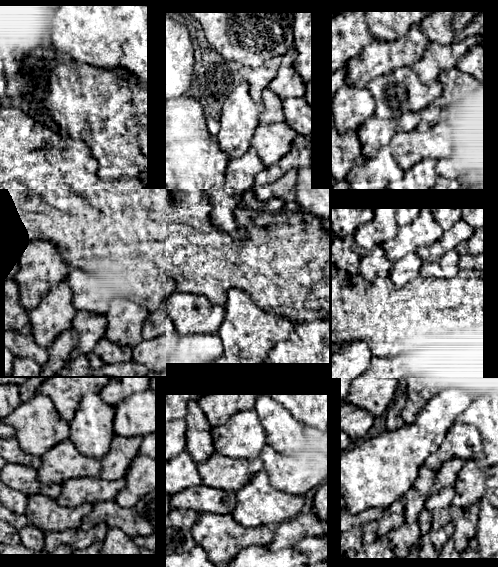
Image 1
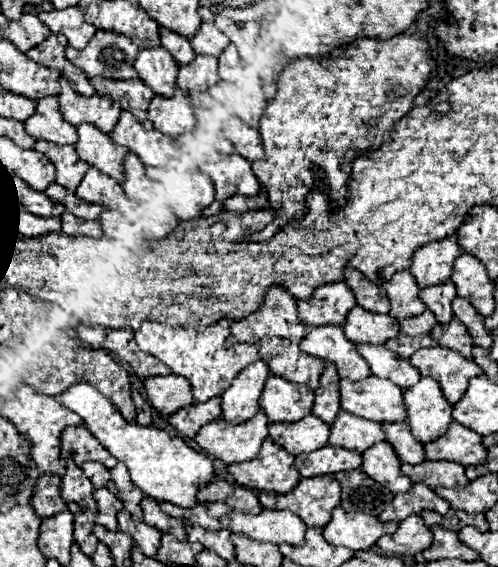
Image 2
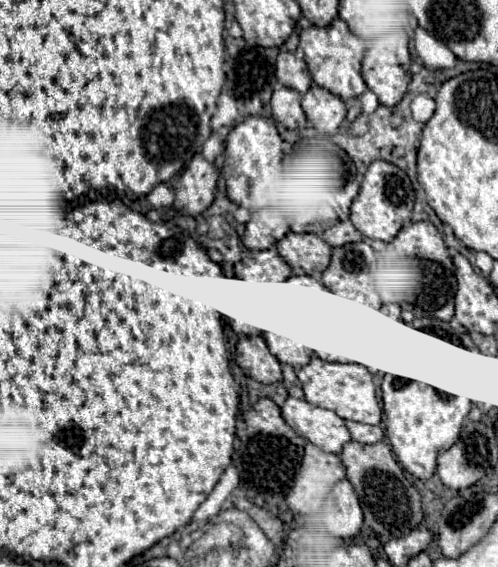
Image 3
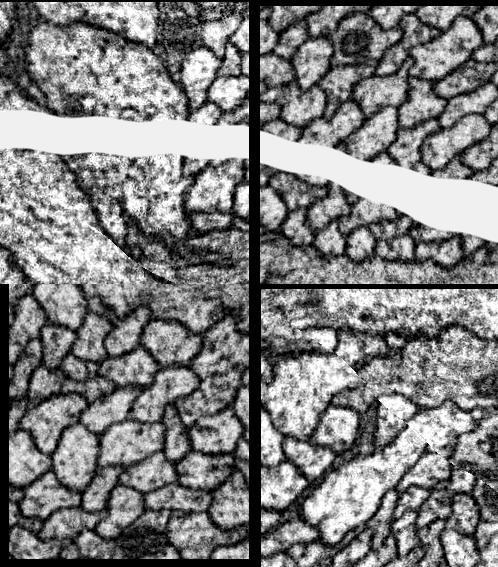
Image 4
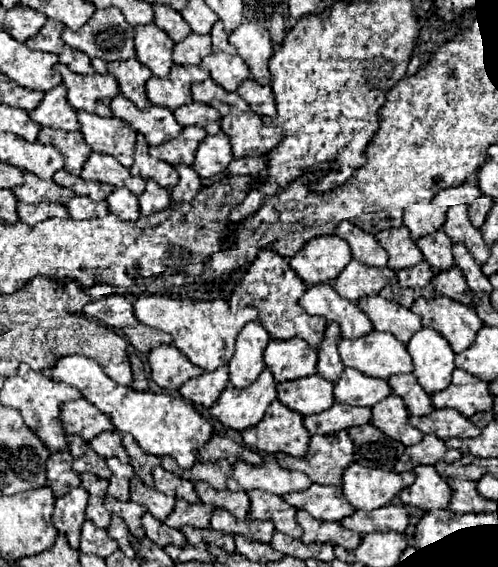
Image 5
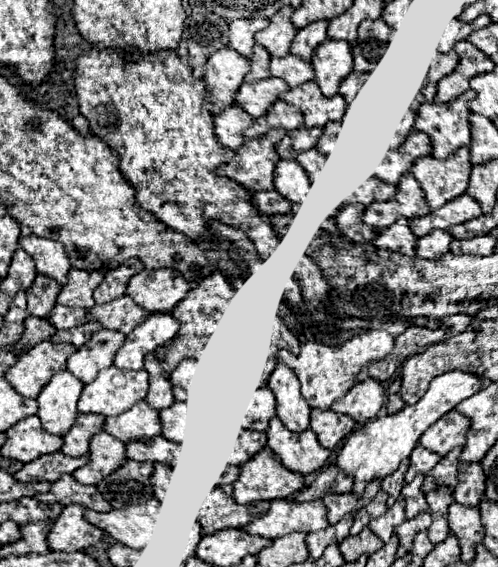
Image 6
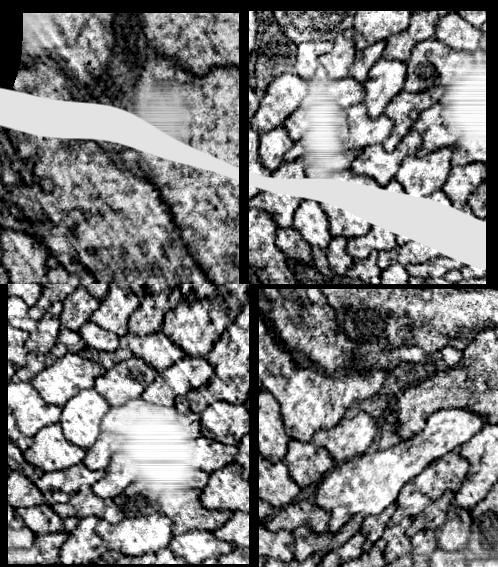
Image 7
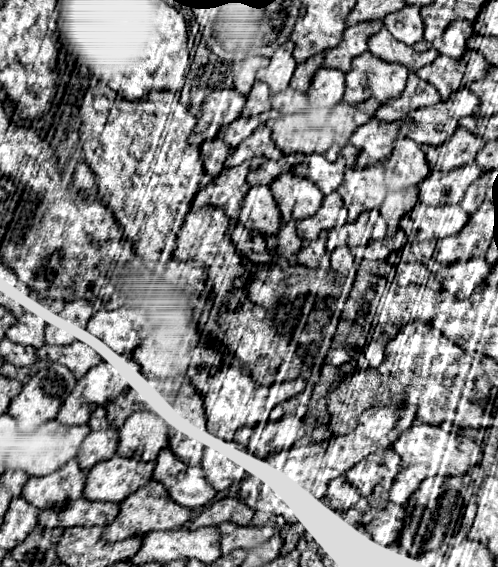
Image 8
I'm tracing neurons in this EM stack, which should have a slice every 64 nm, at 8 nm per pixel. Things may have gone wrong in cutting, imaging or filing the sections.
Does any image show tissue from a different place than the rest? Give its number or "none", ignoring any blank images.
3

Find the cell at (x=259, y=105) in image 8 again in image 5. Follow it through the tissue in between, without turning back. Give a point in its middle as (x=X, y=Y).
(x=220, y=41)

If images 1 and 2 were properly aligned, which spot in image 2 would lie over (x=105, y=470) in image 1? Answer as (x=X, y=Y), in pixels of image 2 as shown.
(x=418, y=453)

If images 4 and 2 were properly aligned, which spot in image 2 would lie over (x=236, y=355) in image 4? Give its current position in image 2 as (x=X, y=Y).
(x=262, y=329)

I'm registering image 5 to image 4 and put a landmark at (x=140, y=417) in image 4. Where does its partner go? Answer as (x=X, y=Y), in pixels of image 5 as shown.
(x=361, y=330)

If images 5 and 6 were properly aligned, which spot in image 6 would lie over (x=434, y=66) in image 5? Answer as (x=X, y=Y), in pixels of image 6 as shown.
(x=54, y=117)

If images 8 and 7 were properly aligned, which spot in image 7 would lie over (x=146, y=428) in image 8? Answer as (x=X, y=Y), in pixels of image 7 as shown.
(x=228, y=416)

